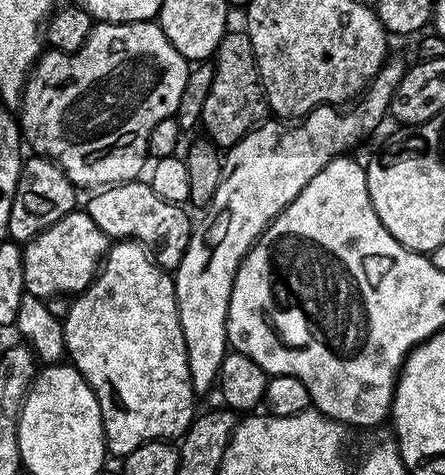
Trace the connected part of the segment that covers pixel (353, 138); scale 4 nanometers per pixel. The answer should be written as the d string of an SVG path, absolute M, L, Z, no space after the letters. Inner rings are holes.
M385 59L384 65L376 72L359 96L351 101L349 112L340 112L335 104L317 104L307 116L303 117L293 128L283 128L281 121L269 119L256 125L245 134L233 148L227 149L221 166L221 181L214 192L208 206L203 209L204 217L192 229L192 237L182 254L182 262L174 269L176 282L176 305L180 315L182 334L186 338L186 358L190 366L190 382L192 391L213 391L220 375L220 367L224 357L230 351L228 342L228 307L230 306L230 290L234 286L234 278L246 253L252 249L258 237L268 229L269 222L298 194L302 194L302 186L314 178L334 158L351 153L367 136L372 136L380 128L380 123L389 119L392 110L392 99L398 82L402 82L405 61Z

